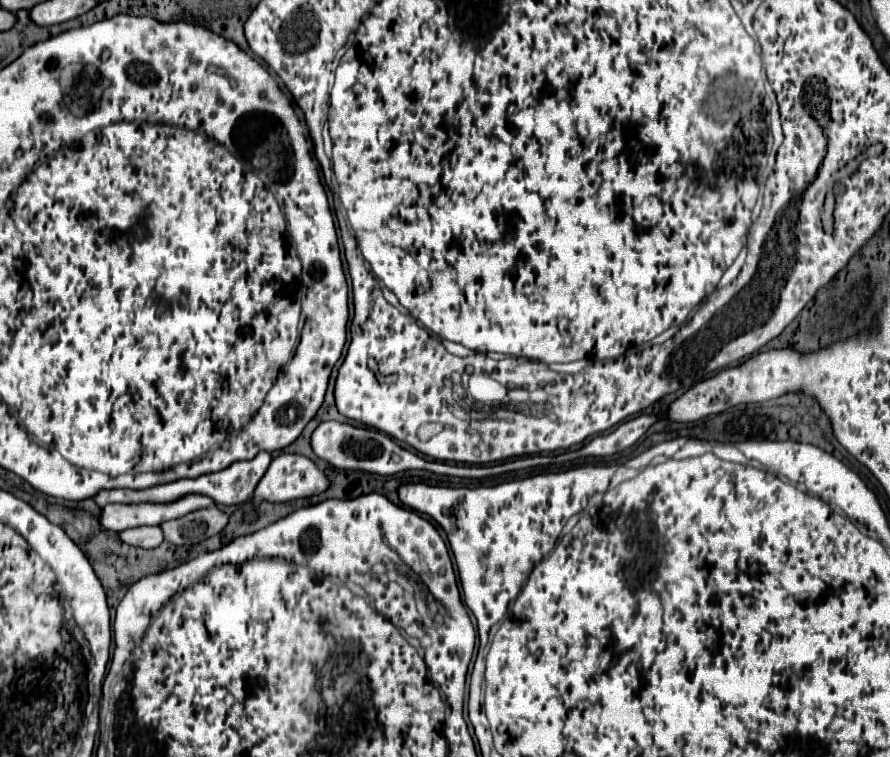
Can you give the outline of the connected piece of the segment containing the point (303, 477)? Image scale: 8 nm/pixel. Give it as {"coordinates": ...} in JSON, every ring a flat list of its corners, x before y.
{"coordinates":[[277,455,263,479,259,481,253,497,285,503,299,497,311,497,323,493,329,487,329,481,323,471,315,467,315,463,303,455]]}

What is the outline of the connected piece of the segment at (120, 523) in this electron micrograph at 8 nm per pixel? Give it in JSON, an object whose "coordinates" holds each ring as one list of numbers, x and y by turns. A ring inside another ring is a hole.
{"coordinates":[[183,495,169,503,137,503,137,505,105,505,99,515,99,523,109,531,125,531,141,525,161,525,163,521,177,519,197,509,215,505,211,497,205,495]]}

